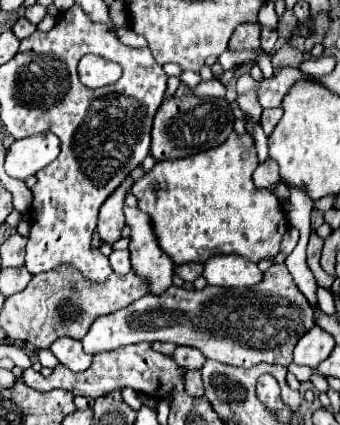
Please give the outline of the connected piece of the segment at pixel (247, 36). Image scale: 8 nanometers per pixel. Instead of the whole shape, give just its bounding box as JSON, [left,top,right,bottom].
[230,24,260,50]

